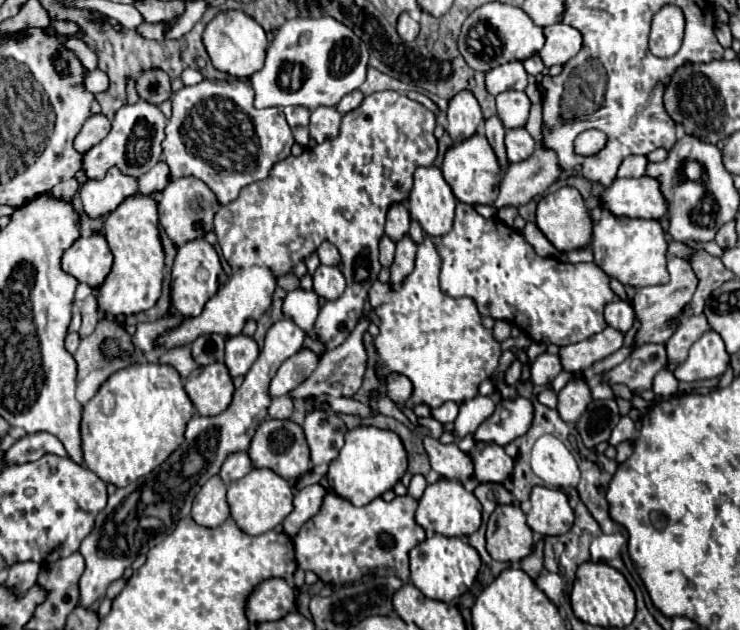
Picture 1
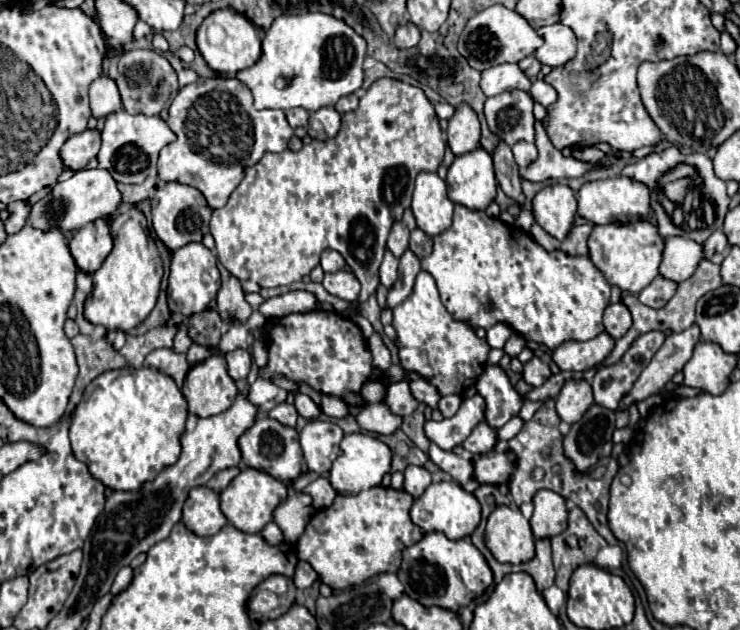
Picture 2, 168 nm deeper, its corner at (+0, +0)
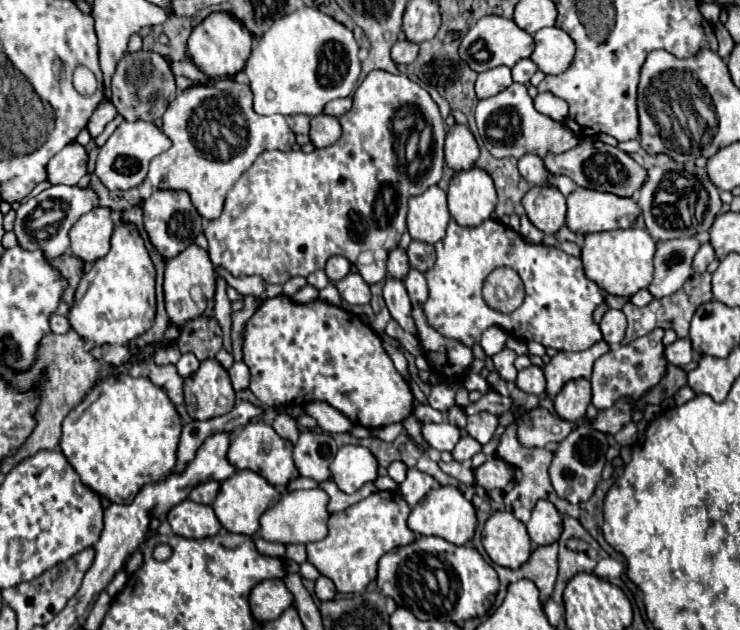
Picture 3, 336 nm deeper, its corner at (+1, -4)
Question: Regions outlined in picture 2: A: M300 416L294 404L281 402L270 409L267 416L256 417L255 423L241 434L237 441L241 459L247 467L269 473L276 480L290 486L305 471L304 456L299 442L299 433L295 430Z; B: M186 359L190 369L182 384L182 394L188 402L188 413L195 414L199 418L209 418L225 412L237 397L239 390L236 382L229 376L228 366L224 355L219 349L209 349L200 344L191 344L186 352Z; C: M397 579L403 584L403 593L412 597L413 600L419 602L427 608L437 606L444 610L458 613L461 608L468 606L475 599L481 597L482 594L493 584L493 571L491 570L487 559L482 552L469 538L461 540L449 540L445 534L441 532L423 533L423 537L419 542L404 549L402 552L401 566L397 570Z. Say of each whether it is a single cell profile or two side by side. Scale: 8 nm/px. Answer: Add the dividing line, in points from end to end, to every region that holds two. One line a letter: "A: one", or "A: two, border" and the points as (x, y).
A: two, border (266, 416), (277, 419), (283, 424), (294, 428)
B: two, border (218, 353), (211, 354), (198, 363), (190, 365)
C: one

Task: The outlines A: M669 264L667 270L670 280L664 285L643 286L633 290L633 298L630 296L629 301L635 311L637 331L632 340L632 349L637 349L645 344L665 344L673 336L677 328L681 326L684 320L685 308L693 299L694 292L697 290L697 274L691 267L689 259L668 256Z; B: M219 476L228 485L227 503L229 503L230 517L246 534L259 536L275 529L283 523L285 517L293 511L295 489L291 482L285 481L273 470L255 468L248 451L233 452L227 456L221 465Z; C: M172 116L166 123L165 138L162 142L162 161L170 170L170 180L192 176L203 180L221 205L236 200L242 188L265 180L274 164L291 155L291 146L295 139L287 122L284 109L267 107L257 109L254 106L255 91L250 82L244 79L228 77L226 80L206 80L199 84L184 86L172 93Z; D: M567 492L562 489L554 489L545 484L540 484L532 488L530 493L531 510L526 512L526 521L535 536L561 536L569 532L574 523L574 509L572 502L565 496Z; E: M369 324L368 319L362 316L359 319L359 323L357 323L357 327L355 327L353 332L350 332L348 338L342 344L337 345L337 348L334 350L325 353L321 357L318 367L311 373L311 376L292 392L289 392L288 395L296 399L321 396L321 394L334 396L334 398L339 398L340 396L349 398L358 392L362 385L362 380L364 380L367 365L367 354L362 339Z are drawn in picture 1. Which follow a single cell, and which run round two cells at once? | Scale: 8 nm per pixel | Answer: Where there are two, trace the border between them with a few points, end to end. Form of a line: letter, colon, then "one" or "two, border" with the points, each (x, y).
A: one
B: two, border (254, 467), (245, 475), (227, 484)
C: one
D: one
E: one

